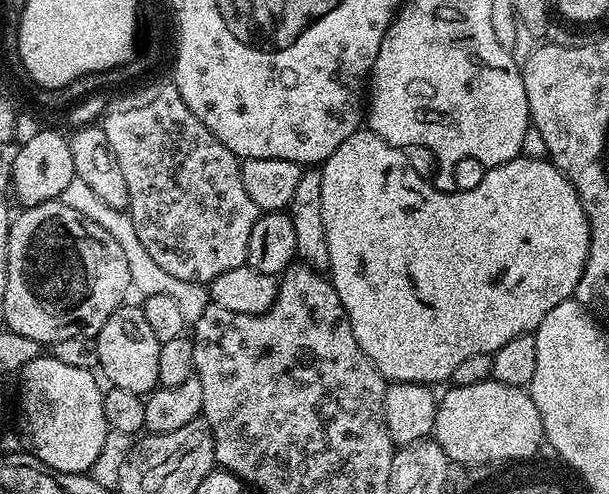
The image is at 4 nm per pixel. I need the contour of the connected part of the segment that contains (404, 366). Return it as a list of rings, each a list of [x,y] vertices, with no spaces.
[[[360,129],[341,141],[337,150],[322,164],[321,217],[325,217],[325,237],[329,241],[329,278],[337,289],[337,297],[341,297],[349,325],[353,325],[357,345],[361,345],[384,380],[393,383],[446,384],[461,361],[473,357],[473,353],[492,356],[497,349],[501,349],[501,345],[513,341],[513,337],[534,333],[549,309],[574,296],[589,257],[591,223],[571,182],[547,159],[511,159],[508,163],[486,168],[476,187],[468,191],[447,192],[430,187],[403,155],[406,154],[400,148],[389,145],[369,129]]]

